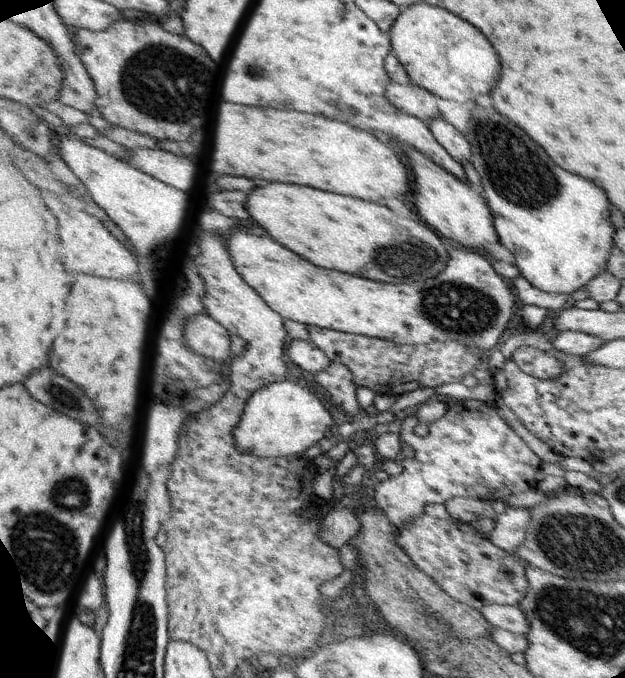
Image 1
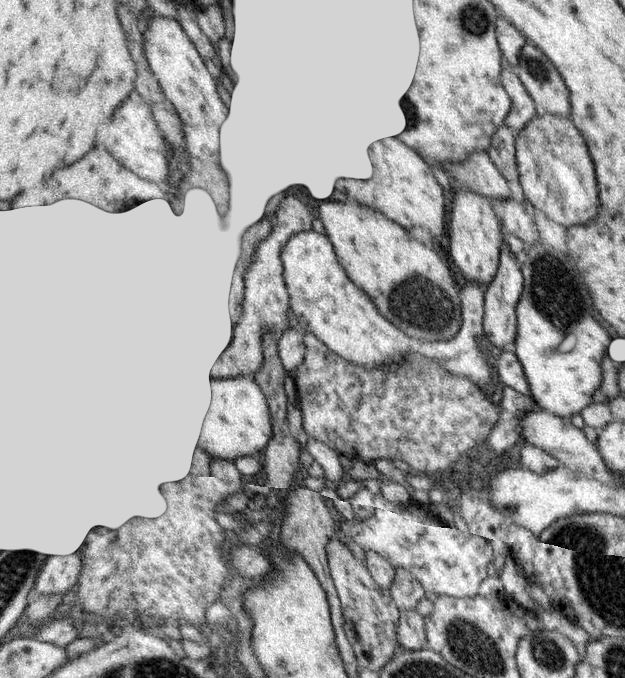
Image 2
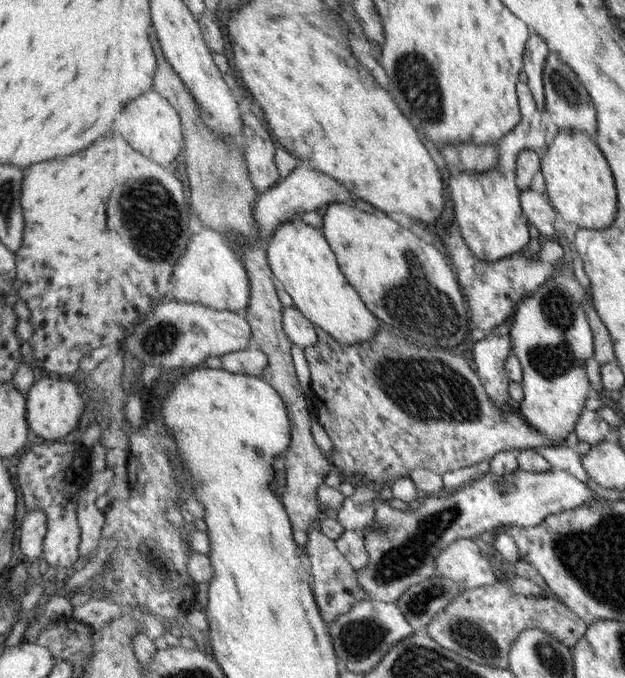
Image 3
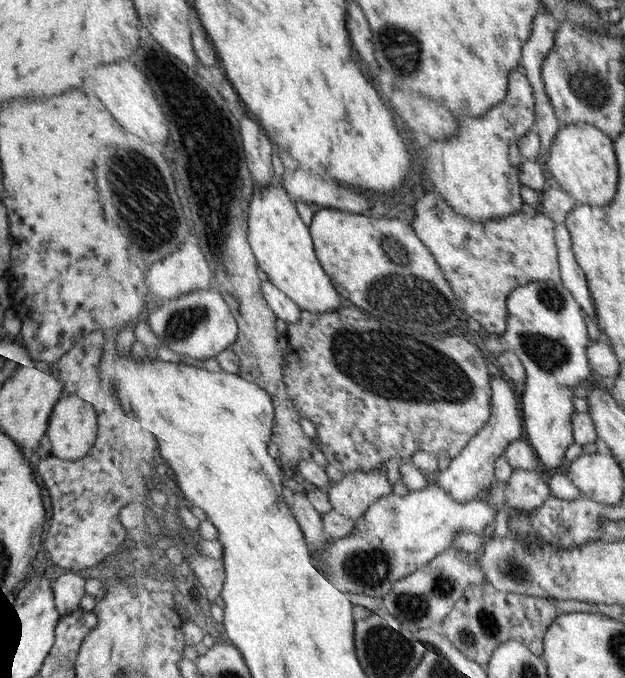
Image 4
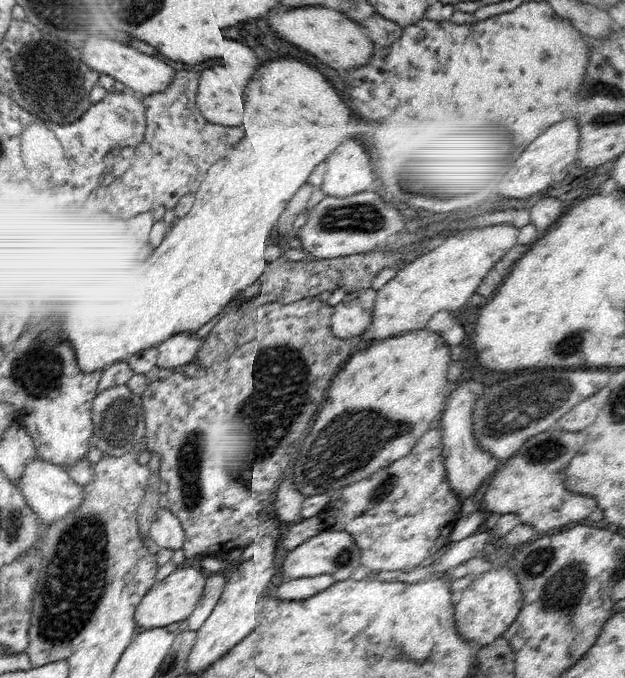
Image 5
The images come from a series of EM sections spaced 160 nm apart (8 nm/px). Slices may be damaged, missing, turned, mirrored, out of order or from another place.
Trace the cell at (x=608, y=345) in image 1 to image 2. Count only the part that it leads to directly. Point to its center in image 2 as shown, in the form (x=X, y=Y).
(x=542, y=499)

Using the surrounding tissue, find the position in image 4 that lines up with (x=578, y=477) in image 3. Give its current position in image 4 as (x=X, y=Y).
(x=574, y=473)

